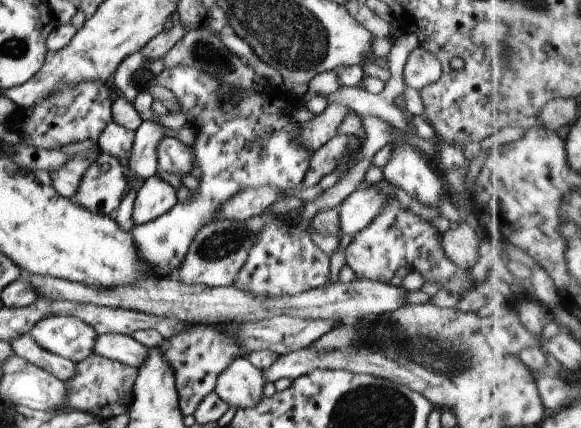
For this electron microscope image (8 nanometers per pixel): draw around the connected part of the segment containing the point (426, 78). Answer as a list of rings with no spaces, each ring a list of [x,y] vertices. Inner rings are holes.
[[[419,45],[410,53],[404,65],[404,85],[406,88],[420,91],[425,86],[435,83],[442,73],[438,57]]]

